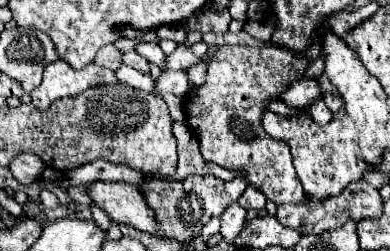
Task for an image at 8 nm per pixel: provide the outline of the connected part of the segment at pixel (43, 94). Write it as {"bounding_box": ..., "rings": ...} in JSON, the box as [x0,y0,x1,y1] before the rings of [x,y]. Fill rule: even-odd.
{"bounding_box":[32,60,114,110],"rings":[[[56,60],[44,68],[42,84],[32,92],[32,104],[40,110],[48,108],[52,100],[64,96],[76,96],[96,84],[112,84],[114,72],[96,64],[88,64],[82,70],[74,70],[62,60]]]}

